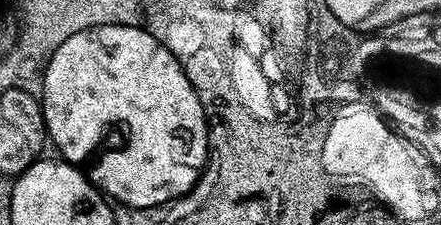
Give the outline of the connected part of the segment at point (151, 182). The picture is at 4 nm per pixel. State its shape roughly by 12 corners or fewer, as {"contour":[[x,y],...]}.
{"contour":[[142,26],[69,36],[50,142],[122,206],[186,195],[208,119]]}

